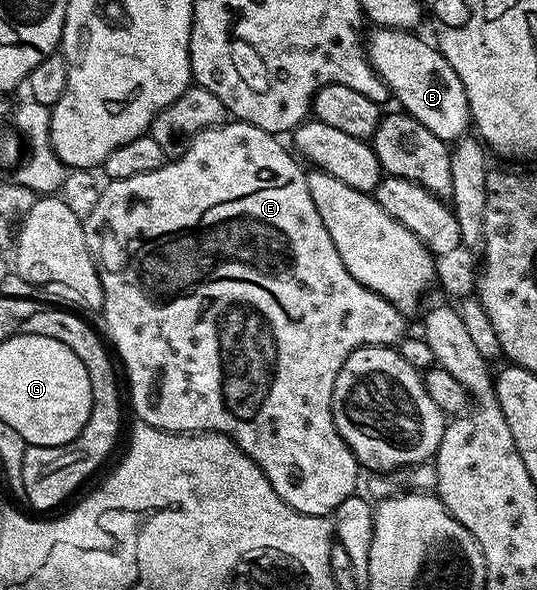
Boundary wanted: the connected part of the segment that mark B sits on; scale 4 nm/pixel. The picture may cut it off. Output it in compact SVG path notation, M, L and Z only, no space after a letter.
M376 28L366 36L366 51L372 68L382 78L389 93L399 107L409 112L426 130L438 134L438 138L455 142L470 128L472 112L468 109L466 90L462 78L454 74L454 66L446 62L435 43L416 36L415 31L403 28Z

